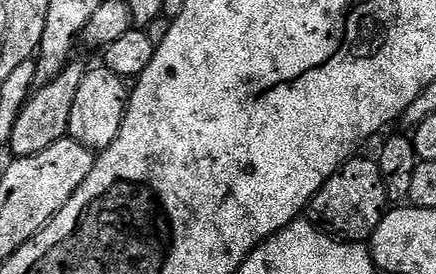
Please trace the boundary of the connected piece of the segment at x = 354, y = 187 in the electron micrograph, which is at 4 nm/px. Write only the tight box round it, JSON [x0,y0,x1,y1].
[309,158,389,243]

